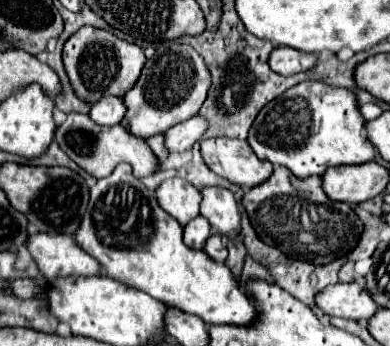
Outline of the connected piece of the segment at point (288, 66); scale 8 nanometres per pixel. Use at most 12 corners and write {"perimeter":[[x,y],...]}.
{"perimeter":[[276,47],[268,65],[280,75],[312,69],[316,55]]}

